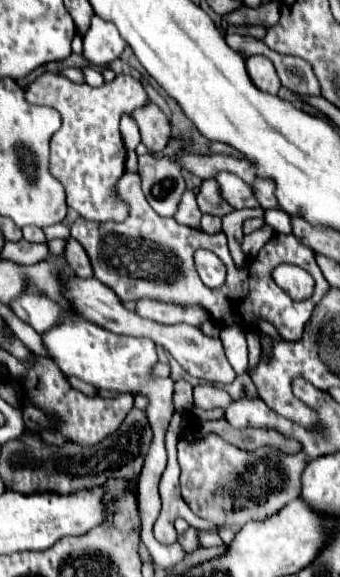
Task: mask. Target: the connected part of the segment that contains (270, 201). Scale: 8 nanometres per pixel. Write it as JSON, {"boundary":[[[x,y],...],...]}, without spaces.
{"boundary":[[[256,179],[256,183],[254,183],[254,195],[256,195],[256,199],[258,199],[258,203],[262,207],[278,207],[278,201],[274,197],[274,185],[270,181]]]}

